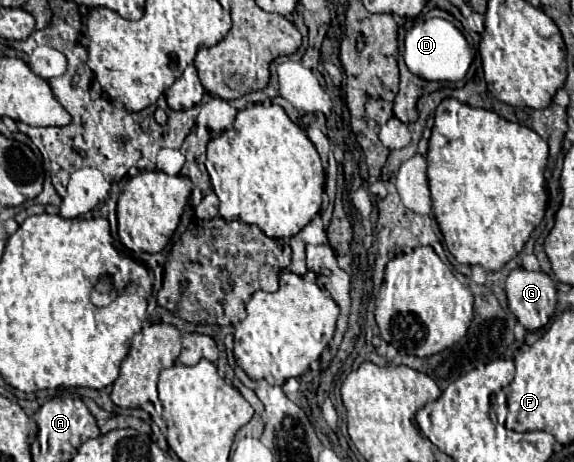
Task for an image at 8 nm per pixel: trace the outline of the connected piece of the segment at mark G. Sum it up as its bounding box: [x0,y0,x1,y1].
[505,269,557,331]

